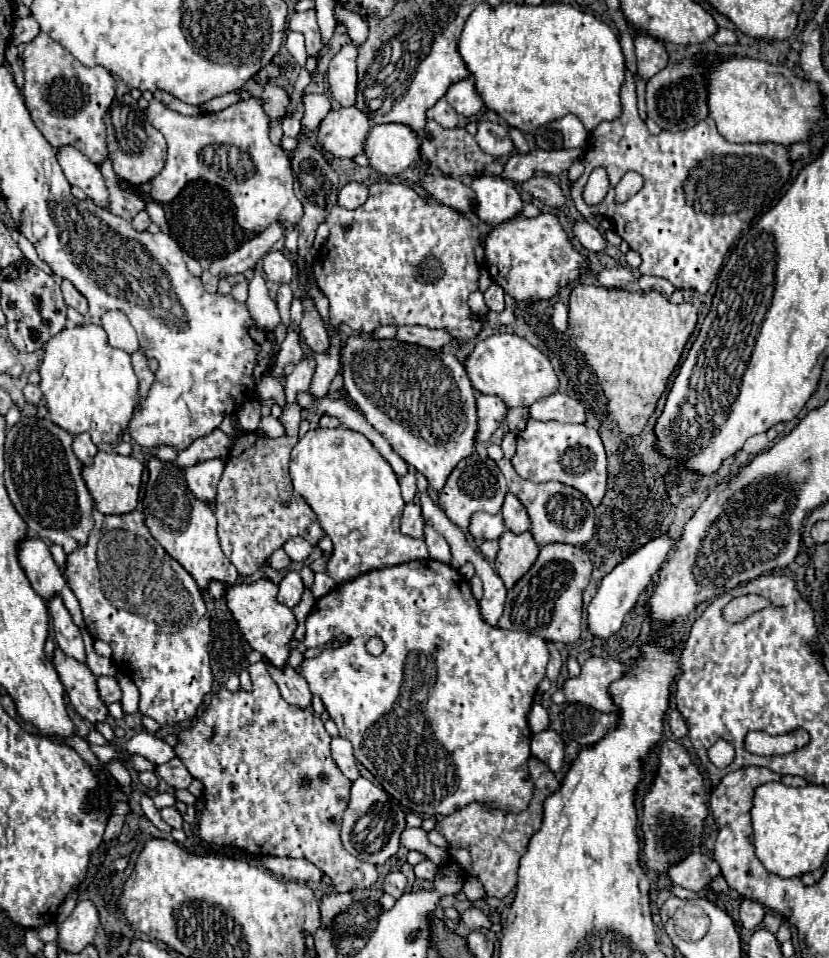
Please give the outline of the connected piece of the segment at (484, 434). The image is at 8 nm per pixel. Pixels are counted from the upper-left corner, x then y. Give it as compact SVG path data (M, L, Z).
M484 394L478 396L476 408L478 408L478 438L476 438L476 444L486 444L490 440L490 436L494 434L494 430L504 420L508 408L498 396L484 396Z

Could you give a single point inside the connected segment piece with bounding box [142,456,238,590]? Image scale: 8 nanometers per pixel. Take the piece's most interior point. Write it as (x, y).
(185, 526)

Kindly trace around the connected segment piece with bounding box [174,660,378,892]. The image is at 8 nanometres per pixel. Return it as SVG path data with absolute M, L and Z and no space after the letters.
M266 662L250 664L252 692L228 692L224 686L212 696L212 702L204 716L196 720L190 728L178 732L176 756L184 762L188 772L204 784L206 810L200 816L198 832L200 838L214 844L232 844L254 856L290 856L306 858L326 876L332 878L336 892L350 892L356 888L352 878L354 870L362 870L360 888L370 888L376 878L376 866L354 858L344 850L340 842L342 814L350 800L352 782L338 770L330 756L330 734L326 732L322 720L310 710L290 706L270 678Z

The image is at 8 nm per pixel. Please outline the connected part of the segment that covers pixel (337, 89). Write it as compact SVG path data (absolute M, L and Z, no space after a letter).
M346 44L328 66L328 90L340 106L354 106L356 100L356 56L358 46Z

